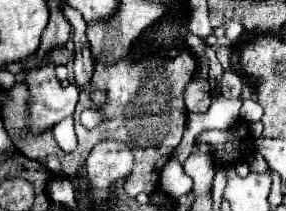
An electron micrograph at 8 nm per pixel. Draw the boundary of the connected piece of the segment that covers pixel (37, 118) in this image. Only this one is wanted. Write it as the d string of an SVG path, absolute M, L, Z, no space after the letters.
M48 60L38 70L24 72L24 84L30 90L28 98L28 126L34 134L42 130L54 128L66 116L70 116L76 108L80 89L76 84L62 87L60 80L54 74L54 62Z

